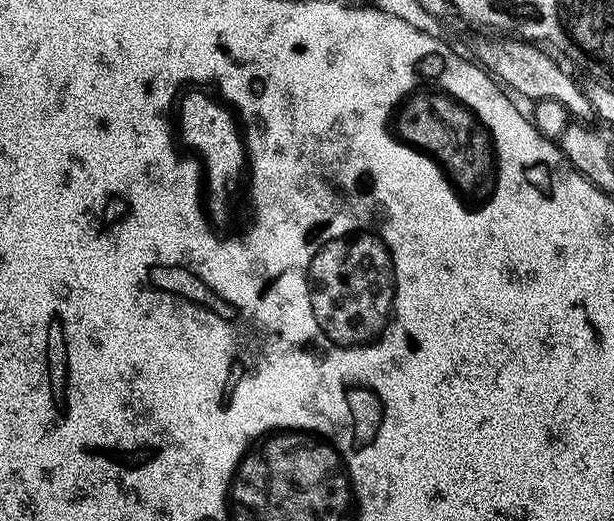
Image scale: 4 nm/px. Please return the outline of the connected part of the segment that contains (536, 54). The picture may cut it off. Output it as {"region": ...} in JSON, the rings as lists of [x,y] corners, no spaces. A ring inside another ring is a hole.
{"region":[[[520,39],[501,40],[505,41],[475,42],[472,56],[506,90],[512,91],[518,98],[530,97],[530,102],[533,103],[543,99],[555,99],[559,103],[563,103],[563,107],[569,112],[570,118],[573,119],[589,119],[589,117],[594,116],[593,108],[587,99],[584,88],[580,84],[577,86],[573,82],[572,75],[564,69],[566,66],[556,56],[553,56],[554,58],[548,57],[545,54],[548,52],[537,43],[526,43]]]}

